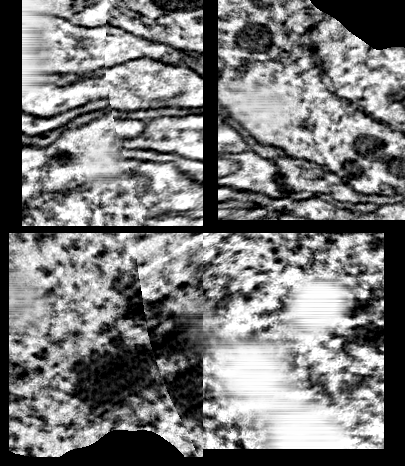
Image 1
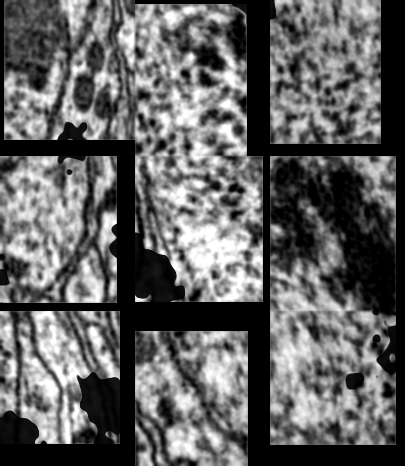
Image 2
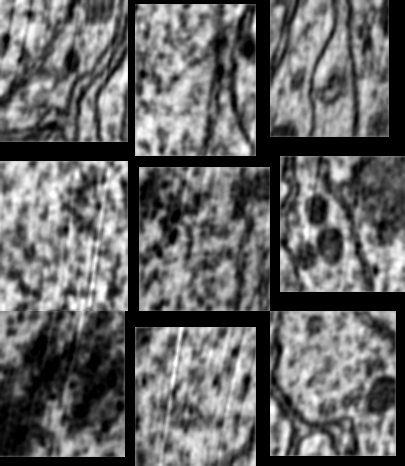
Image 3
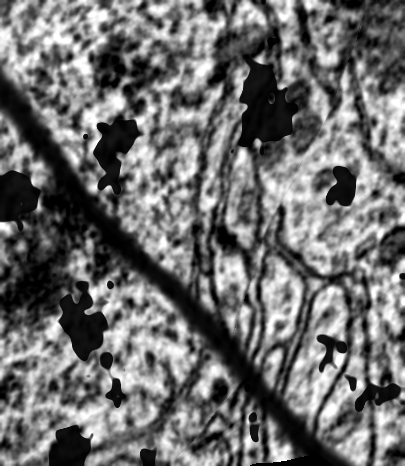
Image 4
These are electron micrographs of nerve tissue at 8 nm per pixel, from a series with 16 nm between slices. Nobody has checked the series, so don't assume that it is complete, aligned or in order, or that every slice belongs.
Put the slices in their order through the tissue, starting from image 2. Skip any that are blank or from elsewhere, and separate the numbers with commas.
2, 1, 3, 4

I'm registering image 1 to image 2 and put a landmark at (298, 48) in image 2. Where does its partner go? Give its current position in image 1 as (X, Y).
(334, 388)

